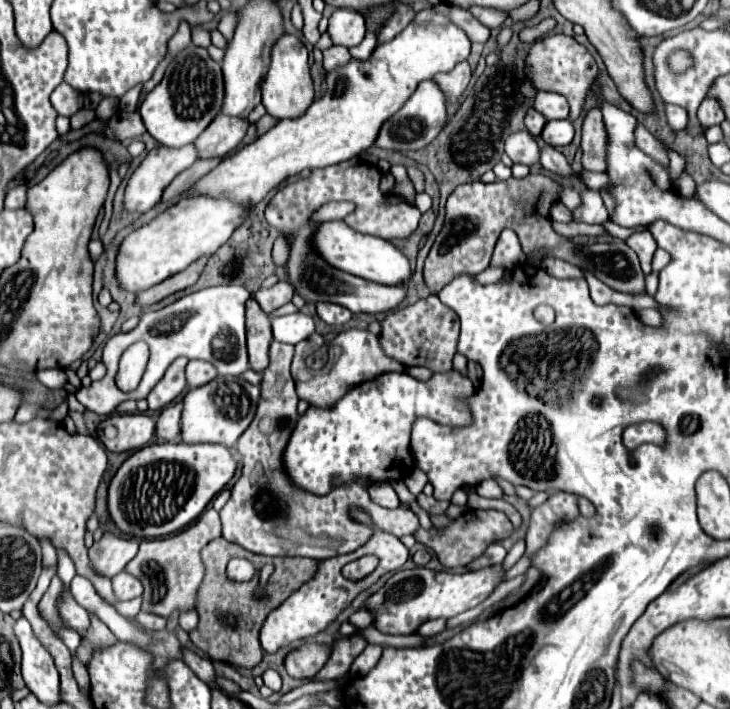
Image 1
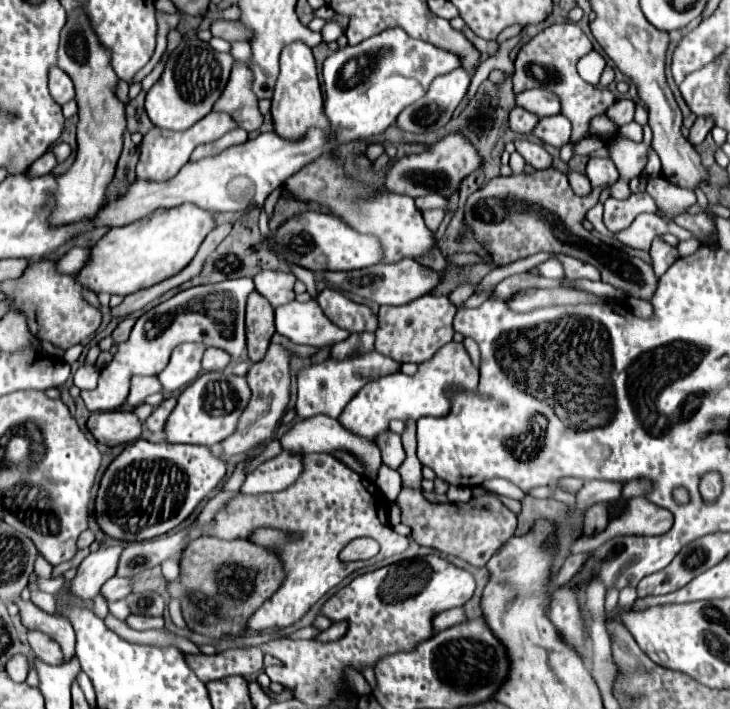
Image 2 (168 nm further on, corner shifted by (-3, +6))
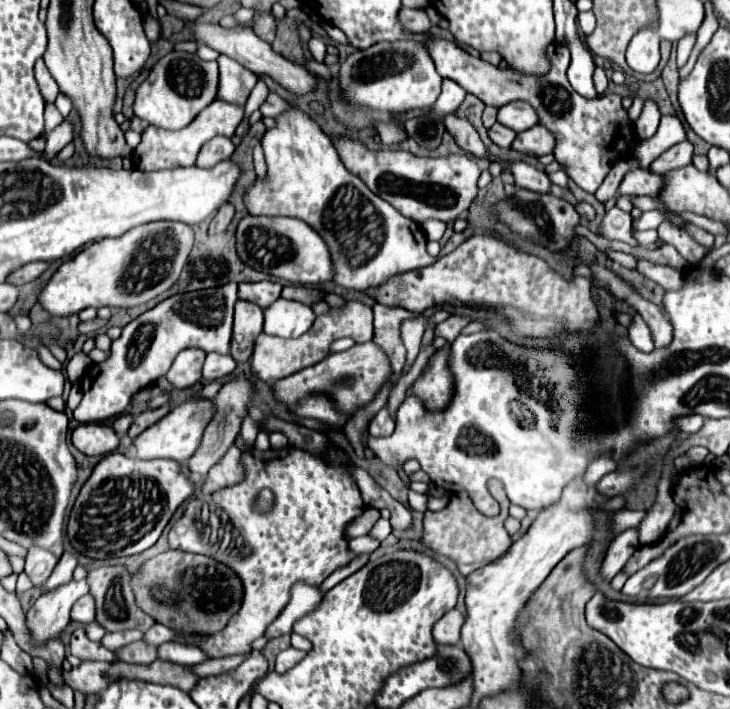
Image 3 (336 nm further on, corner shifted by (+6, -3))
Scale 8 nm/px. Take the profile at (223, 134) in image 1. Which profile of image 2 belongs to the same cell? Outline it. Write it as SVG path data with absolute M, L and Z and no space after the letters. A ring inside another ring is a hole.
M238 60L234 62L230 80L218 104L214 104L214 110L230 114L238 122L238 126L244 128L246 132L258 130L262 126L264 116L260 114L258 98L254 98L254 92L252 92L252 72L248 64Z

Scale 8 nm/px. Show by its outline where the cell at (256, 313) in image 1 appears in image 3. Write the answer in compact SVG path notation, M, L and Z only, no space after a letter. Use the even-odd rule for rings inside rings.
M239 299L235 305L235 325L231 339L231 355L237 363L251 359L257 335L263 333L263 309L251 301Z

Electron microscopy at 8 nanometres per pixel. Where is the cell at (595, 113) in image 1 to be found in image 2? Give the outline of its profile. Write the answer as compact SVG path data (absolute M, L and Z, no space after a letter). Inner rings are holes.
M647 124L643 127L644 139L640 144L622 138L620 134L616 134L610 142L610 154L612 154L612 162L616 164L620 178L618 182L614 182L610 186L610 196L624 200L630 196L630 188L628 182L636 176L642 174L646 162L648 162L648 152L650 152L651 141L653 138L652 130Z

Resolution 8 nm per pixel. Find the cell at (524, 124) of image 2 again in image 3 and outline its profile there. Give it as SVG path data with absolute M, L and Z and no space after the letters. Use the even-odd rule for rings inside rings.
M495 123L495 125L489 129L489 137L491 137L491 141L493 141L495 145L499 145L499 147L511 147L513 139L517 137L517 133L515 133L513 129L501 125L501 123Z

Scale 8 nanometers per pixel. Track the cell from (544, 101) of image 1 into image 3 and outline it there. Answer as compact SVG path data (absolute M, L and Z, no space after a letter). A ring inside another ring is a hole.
M513 101L499 109L497 121L503 125L509 125L509 129L519 133L537 125L539 117L537 117L537 111L527 101Z

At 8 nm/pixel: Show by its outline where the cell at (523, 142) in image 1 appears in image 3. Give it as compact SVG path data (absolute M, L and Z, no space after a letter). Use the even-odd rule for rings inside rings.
M509 161L509 169L515 177L515 185L521 189L533 189L533 191L549 191L549 177L545 171L539 171L537 167L525 163L525 161Z

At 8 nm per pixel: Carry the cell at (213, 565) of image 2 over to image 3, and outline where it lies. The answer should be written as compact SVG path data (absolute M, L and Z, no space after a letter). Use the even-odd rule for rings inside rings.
M173 549L149 559L141 567L141 573L133 575L131 585L137 605L145 613L181 633L219 633L243 603L243 581L233 569L207 555Z

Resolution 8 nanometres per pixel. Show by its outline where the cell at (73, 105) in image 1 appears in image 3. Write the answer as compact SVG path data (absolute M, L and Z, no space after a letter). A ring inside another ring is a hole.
M39 59L35 63L35 79L37 79L37 85L39 85L39 91L45 99L45 103L53 103L55 97L59 95L59 89L57 89L57 83L53 81L51 73L45 69L45 63L43 59Z

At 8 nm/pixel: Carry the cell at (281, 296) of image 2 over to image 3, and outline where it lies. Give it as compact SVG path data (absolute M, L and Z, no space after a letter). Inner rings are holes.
M259 281L259 283L239 283L239 299L257 303L261 309L267 309L281 297L283 285L277 281Z

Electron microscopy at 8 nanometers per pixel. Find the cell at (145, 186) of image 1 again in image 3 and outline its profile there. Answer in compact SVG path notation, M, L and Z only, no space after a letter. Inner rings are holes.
M213 101L209 107L205 107L193 121L193 125L187 125L179 131L163 131L157 127L147 127L141 133L141 143L133 149L133 165L141 171L161 171L161 169L175 169L175 167L189 167L195 165L195 157L203 143L209 139L223 135L233 137L235 129L239 127L243 119L243 109L237 109L237 105L225 105L223 101Z

